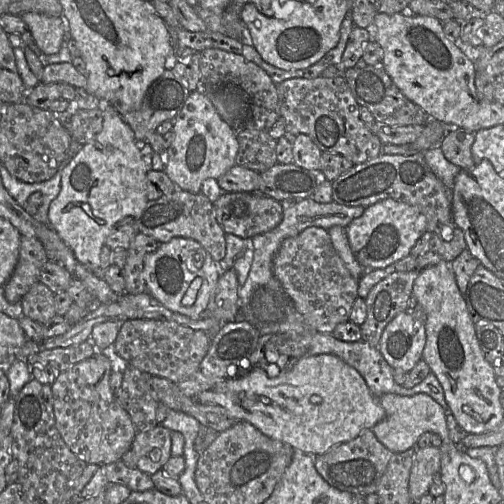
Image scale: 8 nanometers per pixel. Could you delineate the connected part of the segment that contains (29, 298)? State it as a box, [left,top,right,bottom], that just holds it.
[21,282,56,324]

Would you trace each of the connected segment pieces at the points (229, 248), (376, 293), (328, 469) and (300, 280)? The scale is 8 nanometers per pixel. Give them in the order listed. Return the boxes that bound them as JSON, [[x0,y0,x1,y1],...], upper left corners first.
[[220,233,254,286],[360,270,421,347],[314,429,394,496],[273,227,358,333]]

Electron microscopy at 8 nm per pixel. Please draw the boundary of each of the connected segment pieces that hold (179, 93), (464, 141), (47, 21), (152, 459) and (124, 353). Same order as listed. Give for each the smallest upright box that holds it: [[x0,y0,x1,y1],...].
[[122,69,191,141],[439,127,476,169],[21,12,64,55],[131,424,172,475],[114,318,211,383]]

